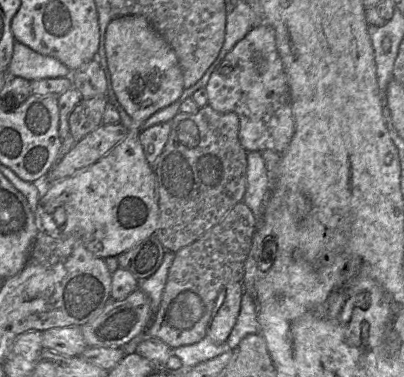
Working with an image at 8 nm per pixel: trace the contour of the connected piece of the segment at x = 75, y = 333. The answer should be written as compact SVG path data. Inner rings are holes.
M80 326L50 328L43 331L42 346L66 356L79 356L88 347Z

